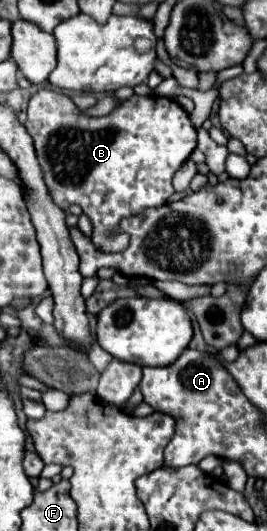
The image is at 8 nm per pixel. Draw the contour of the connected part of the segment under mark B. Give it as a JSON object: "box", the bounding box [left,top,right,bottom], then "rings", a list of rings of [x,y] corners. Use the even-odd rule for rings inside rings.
{"box":[24,89,196,253],"rings":[[[40,89],[30,97],[24,125],[34,139],[52,201],[60,209],[78,203],[92,219],[94,245],[108,253],[128,247],[128,233],[118,227],[124,217],[146,207],[160,207],[170,199],[172,177],[196,147],[196,129],[188,113],[176,99],[160,95],[132,95],[110,115],[90,117],[64,93]],[[152,163],[158,175],[152,175]],[[96,197],[102,197],[100,205]]]}

